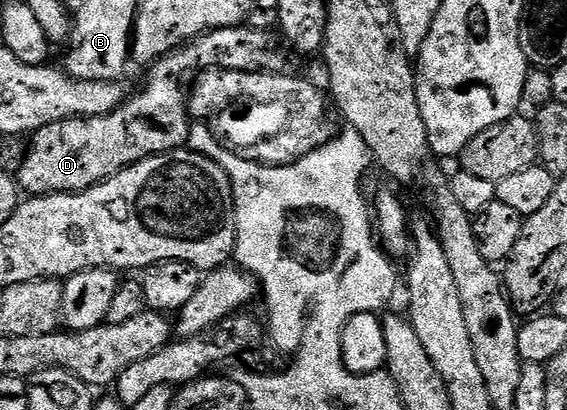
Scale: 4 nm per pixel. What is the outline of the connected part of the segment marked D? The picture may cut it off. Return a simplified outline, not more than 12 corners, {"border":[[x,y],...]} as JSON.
{"border":[[248,24],[152,66],[112,114],[32,134],[18,181],[77,194],[187,147],[187,74],[279,74],[285,47]]}

